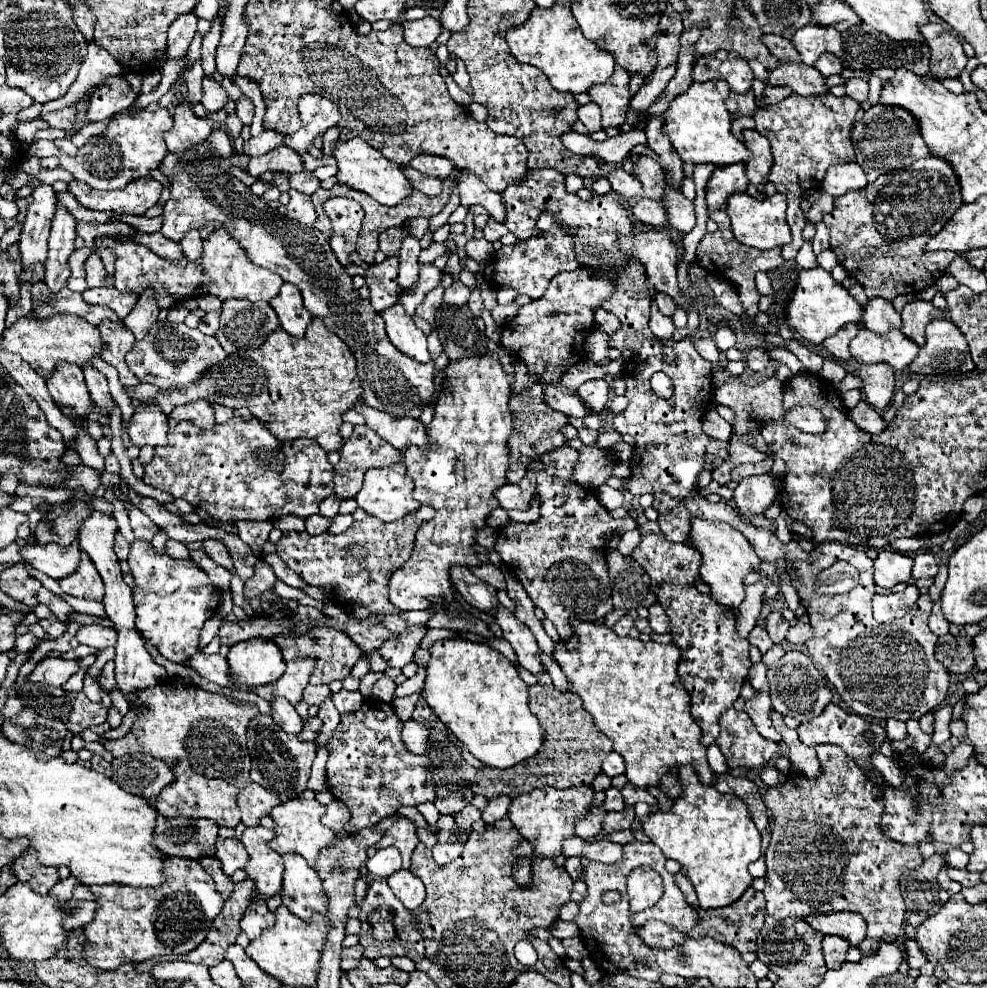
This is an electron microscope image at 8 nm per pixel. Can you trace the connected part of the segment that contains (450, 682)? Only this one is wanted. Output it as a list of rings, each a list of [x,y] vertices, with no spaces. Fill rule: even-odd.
[[[466,639],[436,641],[428,651],[428,675],[422,689],[426,703],[476,759],[508,769],[542,747],[542,727],[528,709],[528,685],[502,653]]]

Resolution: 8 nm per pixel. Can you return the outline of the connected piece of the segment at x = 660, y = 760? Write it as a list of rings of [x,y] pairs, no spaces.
[[[570,617],[570,625],[574,635],[578,637],[578,645],[574,649],[566,649],[562,641],[554,647],[554,659],[558,661],[560,669],[568,677],[568,691],[576,693],[584,701],[584,709],[592,715],[594,725],[602,731],[608,739],[612,739],[612,749],[624,757],[626,763],[626,777],[632,785],[640,789],[656,787],[660,777],[670,771],[670,767],[680,767],[690,763],[700,781],[704,785],[714,783],[714,771],[706,761],[706,747],[700,745],[700,727],[692,721],[690,715],[690,695],[686,693],[684,685],[676,675],[676,665],[680,661],[680,649],[672,643],[642,643],[640,639],[632,637],[618,637],[610,627],[598,623],[584,623],[576,617]]]

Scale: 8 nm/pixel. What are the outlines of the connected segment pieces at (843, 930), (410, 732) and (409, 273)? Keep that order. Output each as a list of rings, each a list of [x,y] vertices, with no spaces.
[[[826,913],[826,915],[808,915],[806,923],[812,925],[822,935],[838,935],[850,943],[850,947],[860,945],[866,937],[866,921],[858,913]]]
[[[411,719],[404,723],[401,734],[402,740],[410,752],[417,755],[425,753],[425,740],[428,739],[430,734],[429,729],[425,725]]]
[[[406,237],[402,241],[400,249],[400,273],[398,273],[398,285],[400,293],[406,293],[414,283],[418,281],[418,255],[420,255],[420,245],[414,237]]]

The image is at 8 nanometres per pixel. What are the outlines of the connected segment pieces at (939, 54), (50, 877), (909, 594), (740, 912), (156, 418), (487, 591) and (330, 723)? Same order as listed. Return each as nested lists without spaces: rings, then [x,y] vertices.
[[[938,23],[920,25],[918,31],[932,49],[930,75],[934,75],[934,79],[938,81],[960,77],[960,73],[968,63],[968,57],[964,57],[962,43],[958,41],[958,37]]]
[[[24,849],[22,855],[12,861],[10,869],[18,881],[28,881],[34,893],[40,893],[40,895],[46,895],[58,883],[58,867],[40,865],[36,859],[36,853],[28,849]]]
[[[908,585],[902,593],[890,593],[890,595],[876,595],[874,597],[874,619],[878,623],[894,621],[898,617],[904,617],[914,603],[918,601],[920,591],[916,585]]]
[[[748,887],[734,905],[728,905],[726,909],[698,909],[700,913],[700,925],[694,927],[690,933],[692,937],[718,937],[722,943],[732,945],[740,951],[746,963],[752,963],[756,959],[756,935],[760,933],[764,919],[766,919],[766,901],[764,895],[752,887]]]
[[[142,403],[136,407],[130,423],[128,423],[130,441],[138,447],[142,445],[166,445],[168,433],[168,417],[156,403]]]
[[[450,565],[450,581],[460,591],[464,601],[472,607],[480,611],[490,611],[498,605],[496,589],[492,585],[486,585],[482,579],[474,577],[464,565]]]
[[[330,697],[320,705],[318,717],[322,719],[322,733],[320,733],[320,737],[318,737],[314,743],[316,743],[316,745],[326,745],[328,739],[332,737],[332,731],[334,731],[334,729],[338,727],[338,723],[340,723],[340,713],[338,713],[338,709],[334,707],[334,703],[332,703]]]

